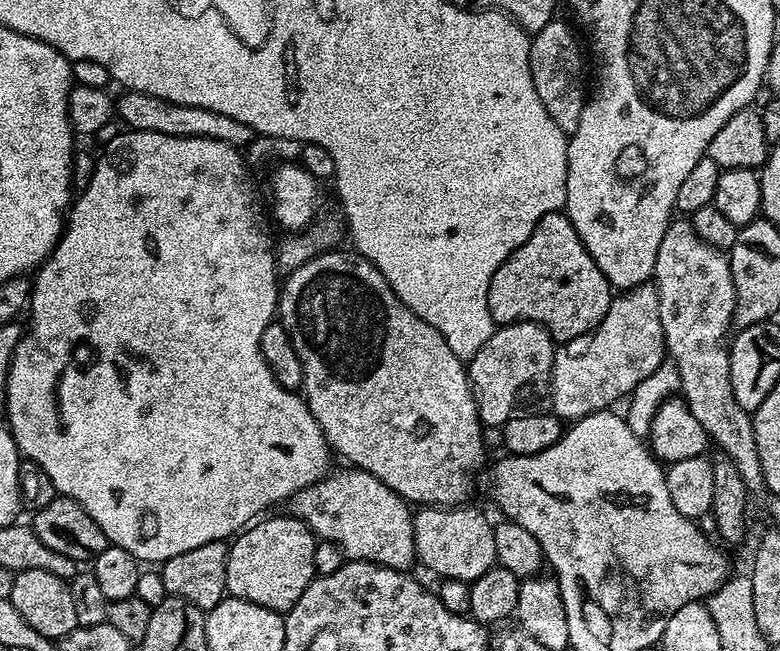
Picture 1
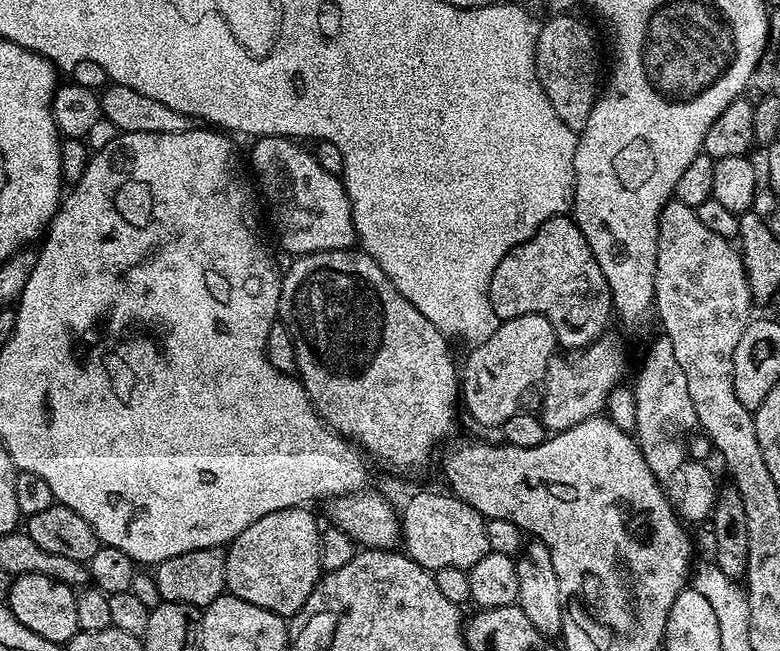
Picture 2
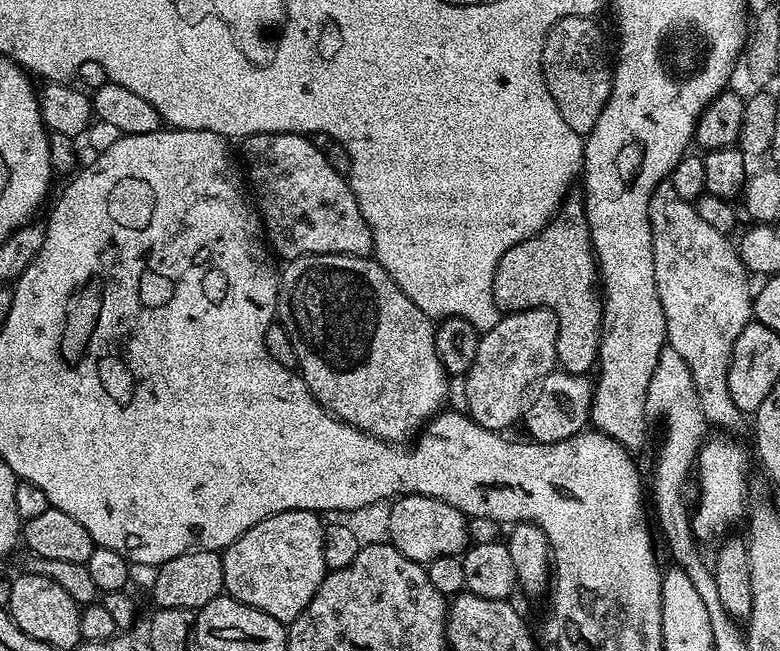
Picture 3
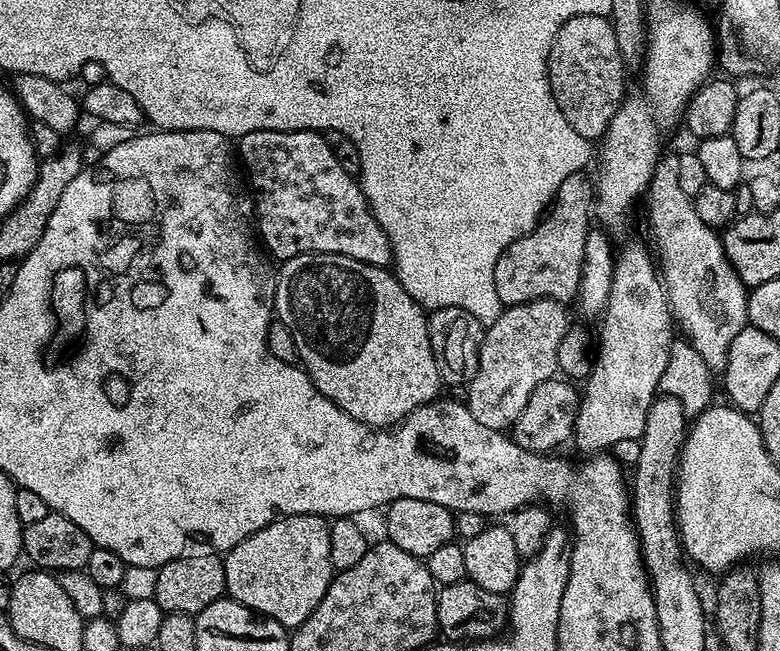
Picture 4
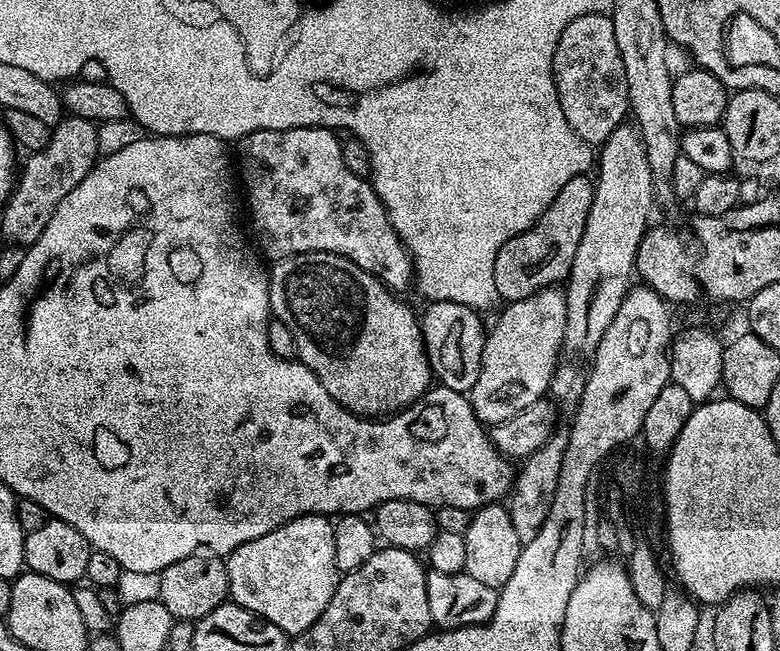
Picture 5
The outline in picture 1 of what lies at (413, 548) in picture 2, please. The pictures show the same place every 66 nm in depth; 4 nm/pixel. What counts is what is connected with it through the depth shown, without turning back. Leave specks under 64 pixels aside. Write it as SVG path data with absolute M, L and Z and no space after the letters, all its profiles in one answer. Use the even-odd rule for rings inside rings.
M424 506L413 515L417 561L425 564L436 578L474 581L486 570L497 567L494 524L469 506Z

